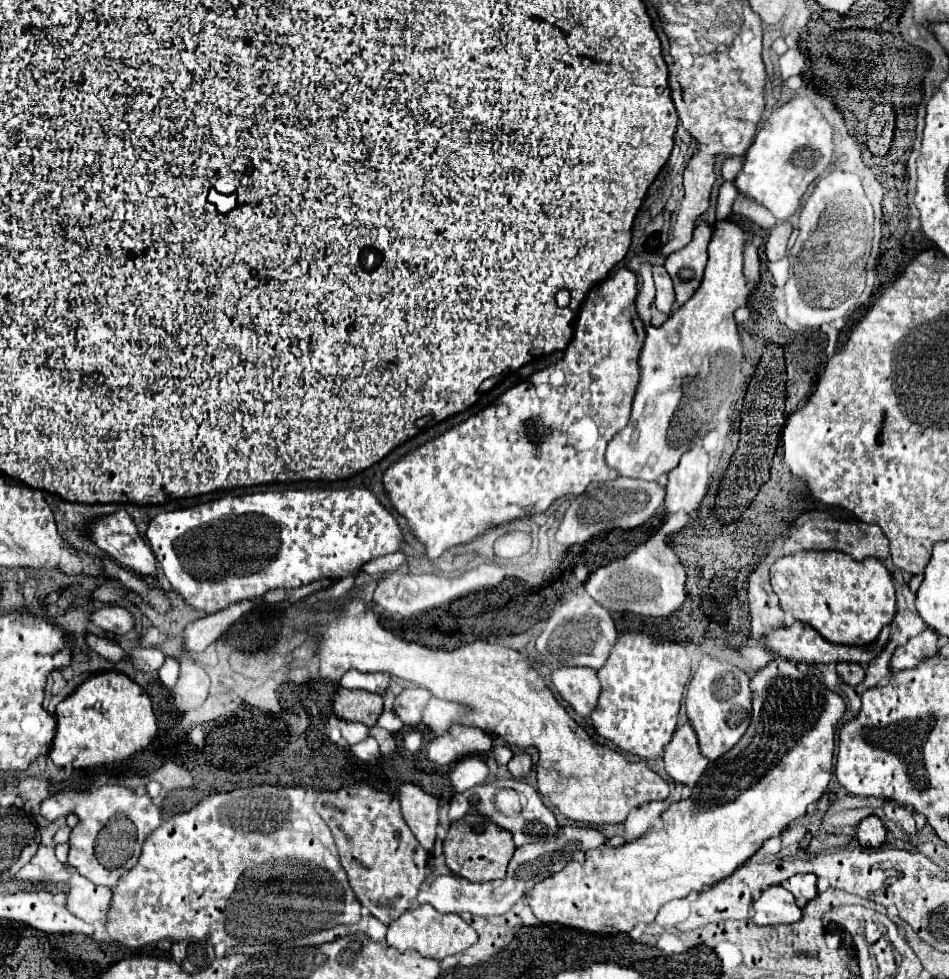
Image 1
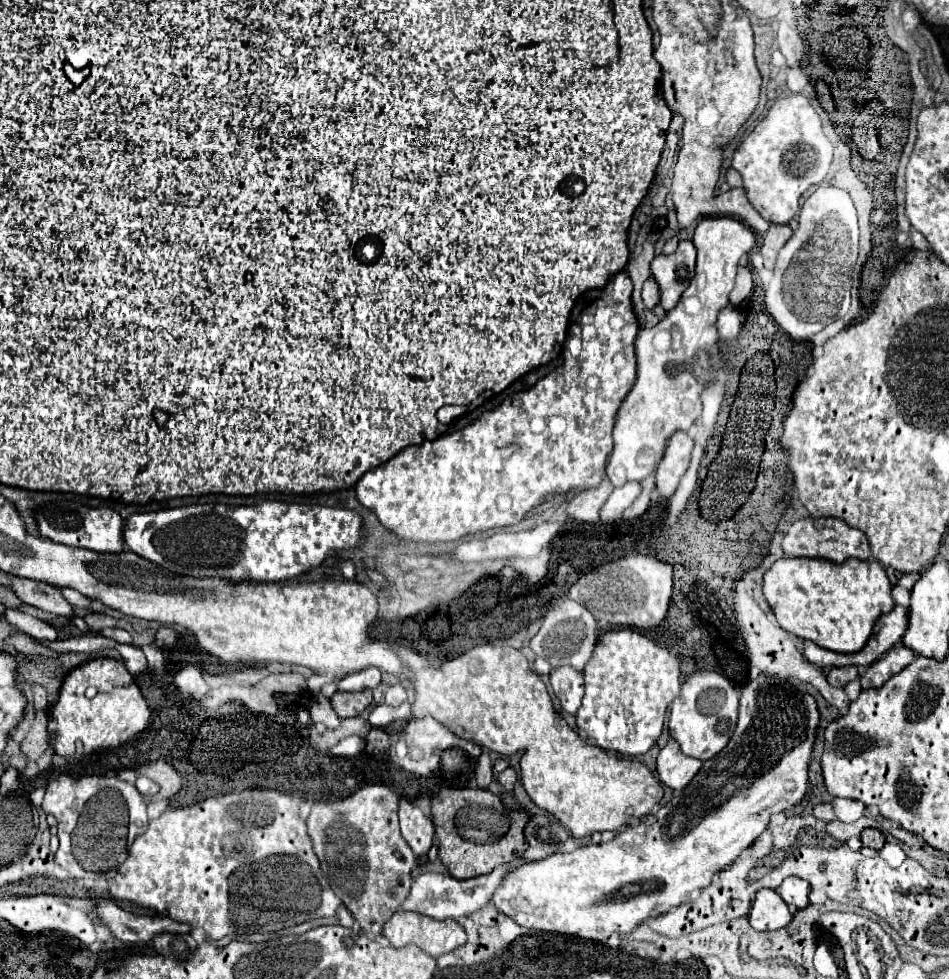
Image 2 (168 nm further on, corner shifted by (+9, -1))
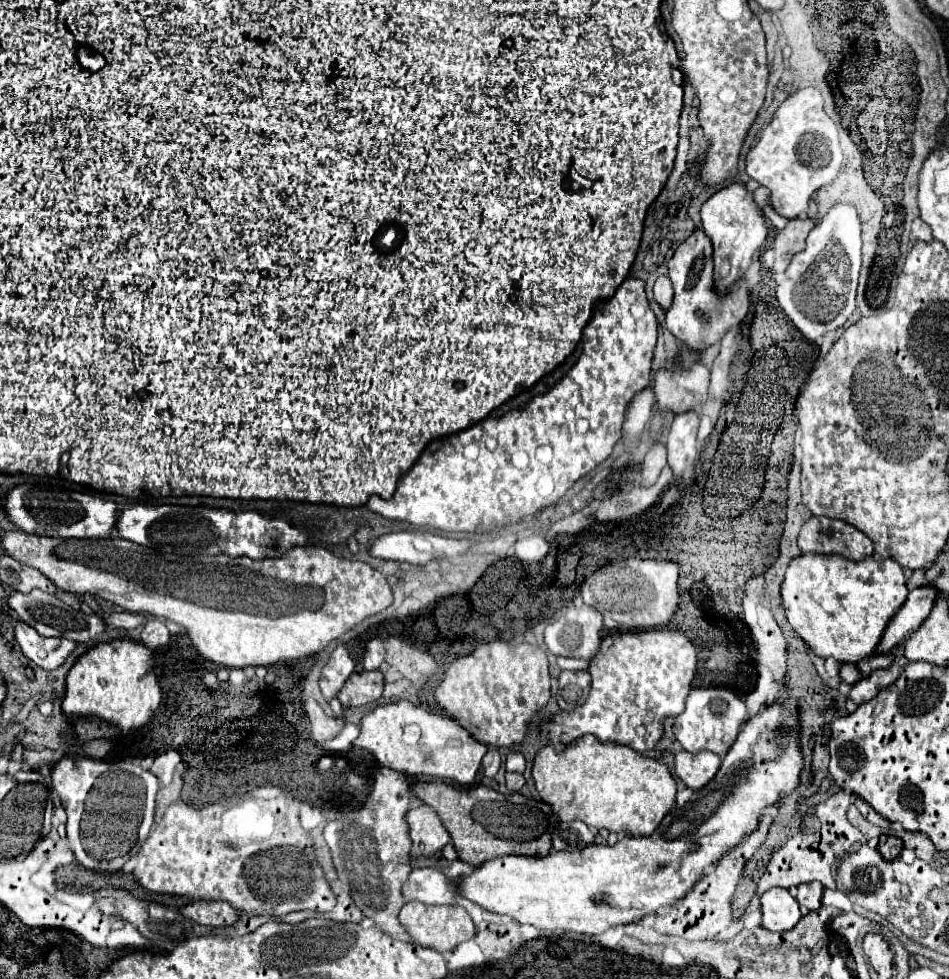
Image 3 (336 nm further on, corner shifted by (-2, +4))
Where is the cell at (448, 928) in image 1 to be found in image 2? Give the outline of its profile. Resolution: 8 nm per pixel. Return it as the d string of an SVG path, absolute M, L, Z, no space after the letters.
M395 912L383 926L383 936L393 948L405 948L407 944L419 946L425 954L439 958L463 946L465 930L451 918L435 920L417 912Z

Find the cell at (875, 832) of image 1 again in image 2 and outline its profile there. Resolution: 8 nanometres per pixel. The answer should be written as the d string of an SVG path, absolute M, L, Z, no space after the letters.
M865 828L861 832L861 844L865 848L873 848L873 850L881 850L885 844L885 836L877 830L877 828Z

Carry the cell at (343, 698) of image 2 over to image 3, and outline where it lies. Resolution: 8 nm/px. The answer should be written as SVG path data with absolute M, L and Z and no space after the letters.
M360 671L352 673L352 677L344 683L338 693L338 701L344 707L358 707L366 703L374 703L384 689L384 677L376 671Z

